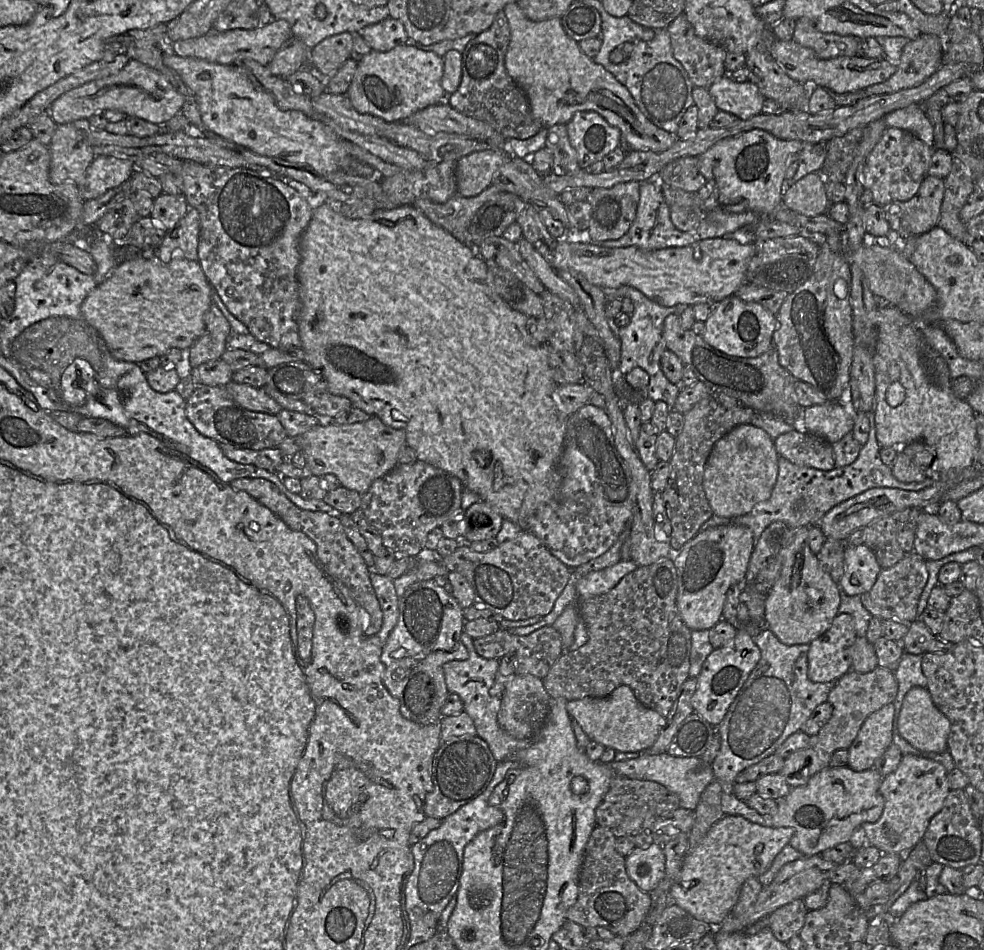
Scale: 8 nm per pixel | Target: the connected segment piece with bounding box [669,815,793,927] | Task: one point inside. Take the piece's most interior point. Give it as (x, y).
(734, 849)

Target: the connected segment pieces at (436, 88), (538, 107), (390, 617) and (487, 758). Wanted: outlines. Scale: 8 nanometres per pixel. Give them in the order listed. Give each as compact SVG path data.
M401 45L387 52L372 50L357 62L356 72L346 95L353 108L362 114L370 114L386 122L401 122L417 111L441 103L448 98L441 84L443 65L442 57L414 46Z
M518 3L507 4L504 13L510 28L507 73L525 93L533 117L544 128L566 124L577 112L594 111L619 128L621 140L630 151L661 152L676 142L675 134L656 127L641 113L625 86L580 50L578 42L564 31L560 18L531 21Z
M370 571L370 580L383 612L383 623L377 633L384 644L395 627L399 616L399 597L396 594L394 581L386 575Z
M478 735L456 736L441 742L432 759L433 789L425 797L426 817L443 819L478 797L490 784L496 766L489 745Z

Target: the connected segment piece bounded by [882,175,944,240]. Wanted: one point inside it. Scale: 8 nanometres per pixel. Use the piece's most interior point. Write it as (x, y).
(921, 213)

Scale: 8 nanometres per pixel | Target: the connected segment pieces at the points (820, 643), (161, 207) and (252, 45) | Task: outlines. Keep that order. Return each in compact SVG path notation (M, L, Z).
M838 613L829 629L809 644L808 678L826 683L851 670L851 647L857 634L850 614Z
M162 192L153 200L151 216L165 231L172 230L184 217L189 207L183 193L171 195Z
M272 20L256 29L234 29L225 32L210 32L198 38L176 40L173 43L175 55L197 58L210 63L232 65L238 61L252 59L267 66L281 46L292 37L290 24L286 20Z

